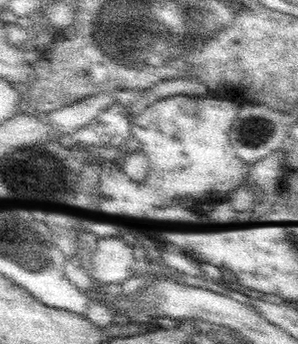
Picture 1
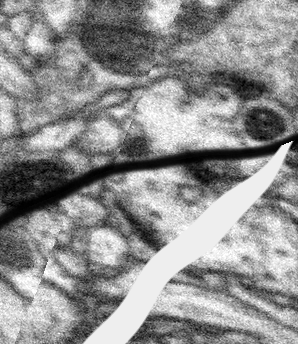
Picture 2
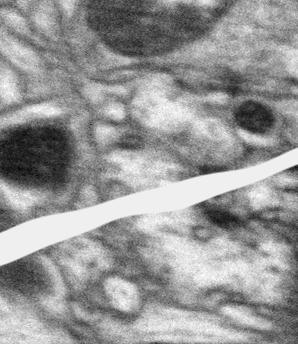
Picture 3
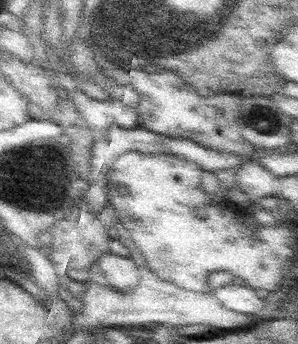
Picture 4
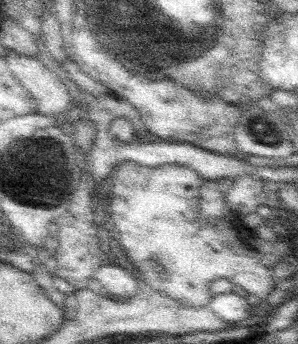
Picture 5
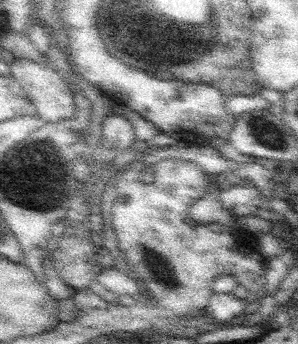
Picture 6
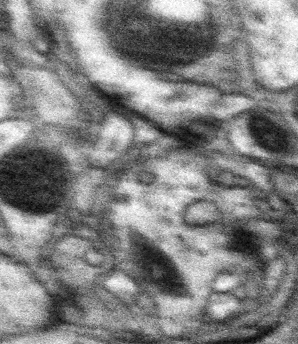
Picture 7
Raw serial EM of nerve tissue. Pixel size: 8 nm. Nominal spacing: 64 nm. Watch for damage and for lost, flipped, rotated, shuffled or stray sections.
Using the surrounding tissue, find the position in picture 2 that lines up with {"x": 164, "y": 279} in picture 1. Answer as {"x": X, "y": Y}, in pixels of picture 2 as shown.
{"x": 176, "y": 284}

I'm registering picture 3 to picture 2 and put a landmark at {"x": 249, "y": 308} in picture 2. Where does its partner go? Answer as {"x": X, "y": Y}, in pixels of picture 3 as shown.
{"x": 237, "y": 323}

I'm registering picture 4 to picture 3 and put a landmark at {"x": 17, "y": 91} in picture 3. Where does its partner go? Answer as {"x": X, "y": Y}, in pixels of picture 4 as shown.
{"x": 18, "y": 110}

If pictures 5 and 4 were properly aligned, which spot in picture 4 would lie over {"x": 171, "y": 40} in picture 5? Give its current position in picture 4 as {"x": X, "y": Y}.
{"x": 174, "y": 31}

